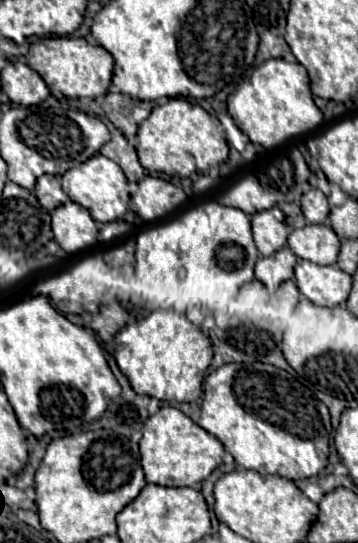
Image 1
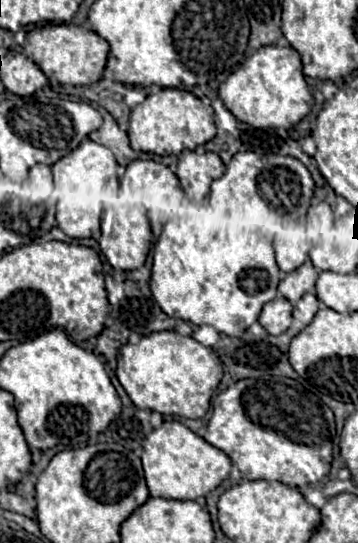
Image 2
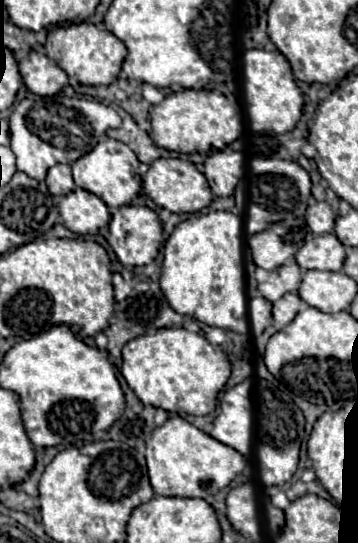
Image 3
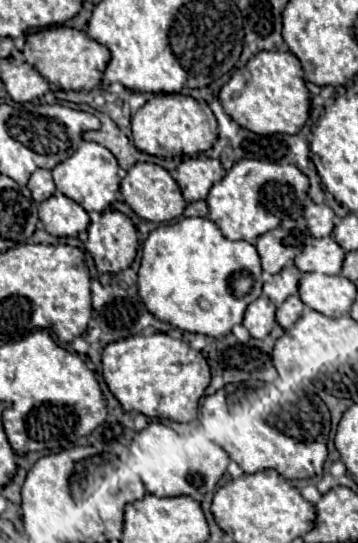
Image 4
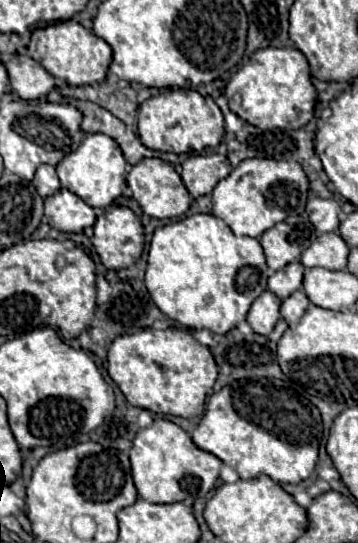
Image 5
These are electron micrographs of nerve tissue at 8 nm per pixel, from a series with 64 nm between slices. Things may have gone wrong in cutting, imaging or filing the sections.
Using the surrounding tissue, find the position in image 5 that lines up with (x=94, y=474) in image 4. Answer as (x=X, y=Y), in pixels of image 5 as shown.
(x=99, y=468)

